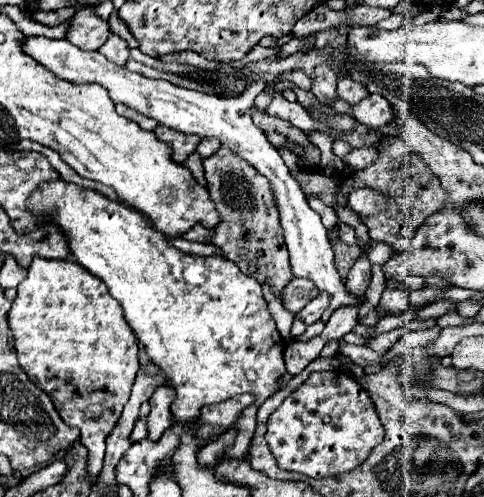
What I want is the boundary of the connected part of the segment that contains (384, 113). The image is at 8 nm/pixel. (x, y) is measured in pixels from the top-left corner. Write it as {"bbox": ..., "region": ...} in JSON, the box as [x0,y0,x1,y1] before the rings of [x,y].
{"bbox":[352,94,392,128],"region":[[[370,94],[360,100],[360,104],[352,106],[352,116],[370,128],[382,128],[392,120],[392,106],[388,104],[388,100]]]}

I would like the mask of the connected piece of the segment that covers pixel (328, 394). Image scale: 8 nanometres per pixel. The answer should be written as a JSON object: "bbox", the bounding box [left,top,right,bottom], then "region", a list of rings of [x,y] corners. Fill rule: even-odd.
{"bbox":[266,372,384,478],"region":[[[314,372],[270,416],[266,442],[282,470],[328,478],[360,466],[384,438],[384,426],[368,392],[344,372]]]}

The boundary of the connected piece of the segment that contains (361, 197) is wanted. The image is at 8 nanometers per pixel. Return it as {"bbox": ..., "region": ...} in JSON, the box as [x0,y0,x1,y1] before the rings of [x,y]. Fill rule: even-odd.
{"bbox":[348,188,386,216],"region":[[[360,188],[354,190],[352,196],[348,196],[348,204],[356,212],[360,212],[360,216],[370,216],[386,206],[386,196],[382,196],[380,192],[372,192],[370,188]]]}

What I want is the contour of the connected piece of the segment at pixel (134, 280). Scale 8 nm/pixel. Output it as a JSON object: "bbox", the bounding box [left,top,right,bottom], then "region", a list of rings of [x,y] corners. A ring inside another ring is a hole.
{"bbox":[26,182,286,460],"region":[[[42,182],[30,194],[26,210],[46,224],[56,224],[66,236],[74,262],[84,266],[90,274],[102,278],[110,294],[120,302],[124,316],[138,342],[144,344],[150,362],[154,362],[164,374],[164,384],[176,390],[176,400],[172,404],[174,422],[194,424],[200,418],[200,408],[204,404],[222,402],[246,392],[254,396],[254,402],[246,406],[238,420],[230,426],[238,434],[234,444],[228,446],[222,454],[228,460],[248,458],[256,428],[256,412],[266,398],[280,390],[278,380],[286,374],[282,358],[284,340],[278,334],[276,324],[266,308],[262,286],[256,284],[256,280],[250,276],[244,276],[232,262],[224,260],[222,256],[205,258],[180,252],[164,236],[160,236],[160,232],[150,228],[136,210],[130,210],[118,200],[106,198],[102,192],[82,188],[72,182]]]}

